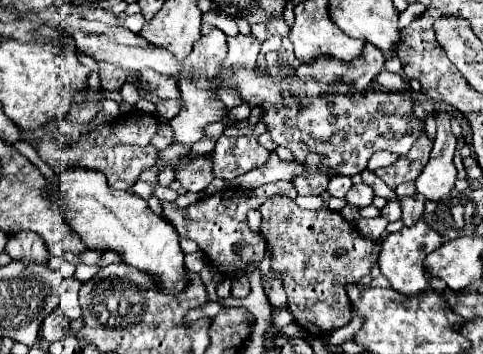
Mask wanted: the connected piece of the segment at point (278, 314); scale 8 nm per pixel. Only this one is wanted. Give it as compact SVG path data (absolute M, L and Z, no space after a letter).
M284 307L284 309L274 309L274 311L272 311L272 333L274 333L274 337L278 335L278 327L288 325L288 323L292 323L292 321L294 321L294 317L290 315L290 309L288 309L288 307Z

